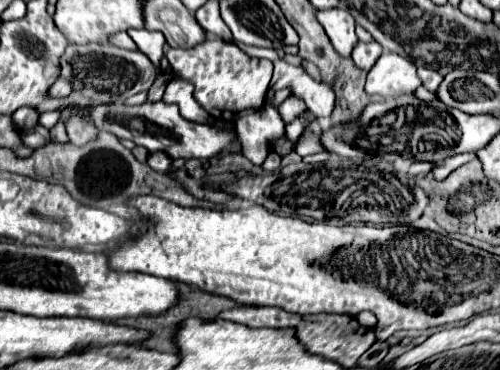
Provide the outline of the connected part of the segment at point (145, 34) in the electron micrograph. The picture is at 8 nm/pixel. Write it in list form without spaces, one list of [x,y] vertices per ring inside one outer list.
[[[130,29],[128,31],[130,37],[136,41],[136,45],[140,51],[148,56],[156,67],[158,74],[162,72],[160,69],[160,61],[163,57],[162,46],[166,42],[162,33],[158,31],[148,31],[148,29]]]

